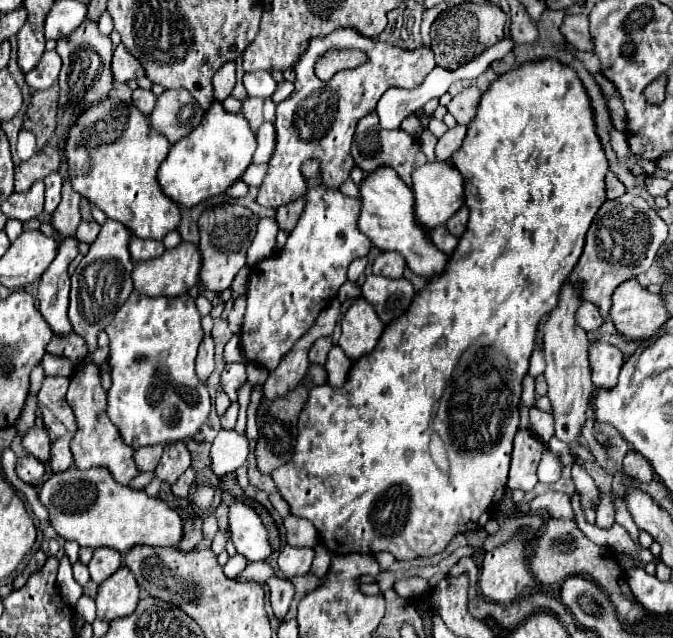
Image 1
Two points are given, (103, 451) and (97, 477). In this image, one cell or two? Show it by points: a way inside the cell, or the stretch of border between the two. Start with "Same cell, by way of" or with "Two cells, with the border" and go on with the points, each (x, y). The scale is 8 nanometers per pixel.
Two cells, with the border (74, 466), (82, 470), (104, 467), (110, 471), (110, 474), (117, 483), (129, 486)

